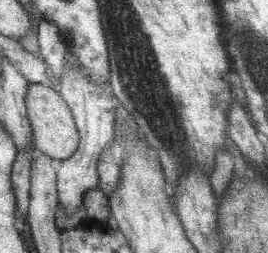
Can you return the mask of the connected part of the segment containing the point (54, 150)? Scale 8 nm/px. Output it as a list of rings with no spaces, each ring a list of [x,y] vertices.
[[[31,82],[27,95],[27,104],[33,128],[35,129],[35,143],[37,143],[39,152],[48,155],[56,162],[72,157],[80,147],[80,131],[72,109],[65,102],[65,98],[58,88],[54,88],[50,84]]]

